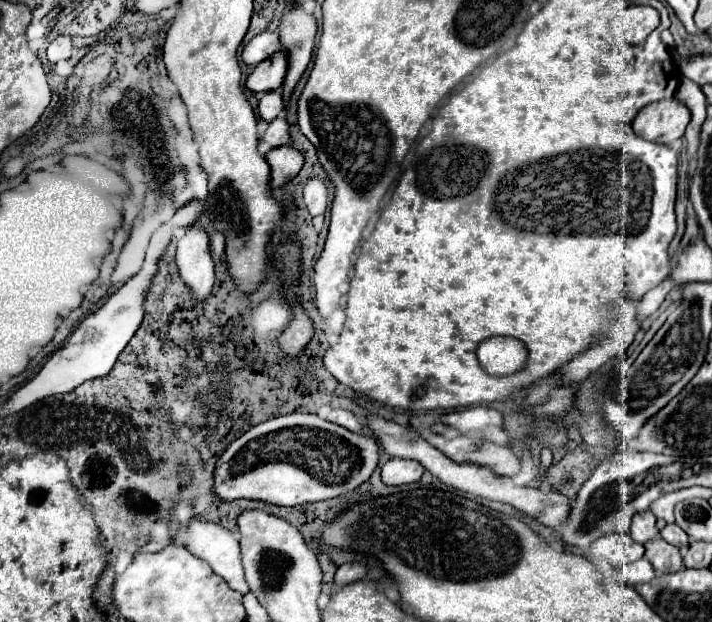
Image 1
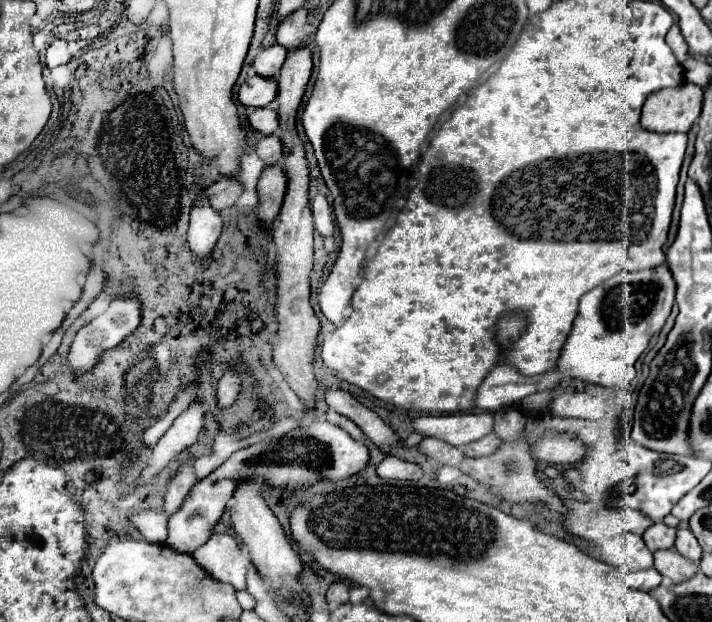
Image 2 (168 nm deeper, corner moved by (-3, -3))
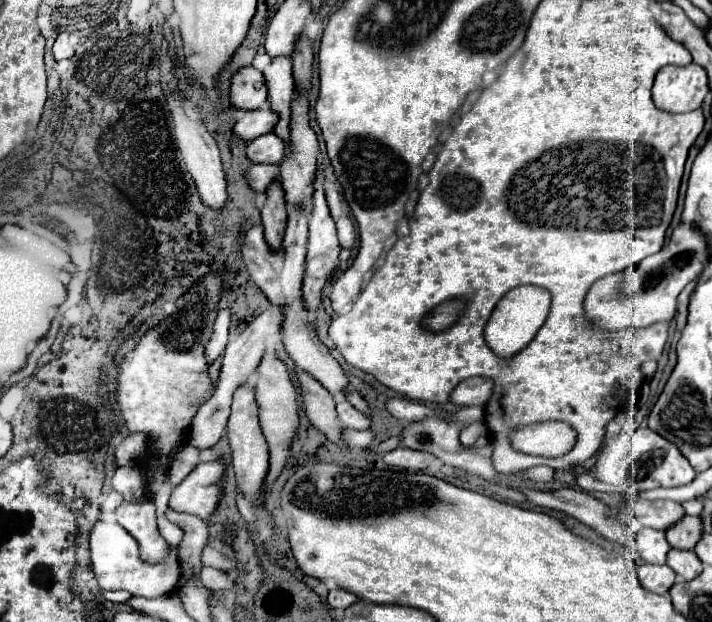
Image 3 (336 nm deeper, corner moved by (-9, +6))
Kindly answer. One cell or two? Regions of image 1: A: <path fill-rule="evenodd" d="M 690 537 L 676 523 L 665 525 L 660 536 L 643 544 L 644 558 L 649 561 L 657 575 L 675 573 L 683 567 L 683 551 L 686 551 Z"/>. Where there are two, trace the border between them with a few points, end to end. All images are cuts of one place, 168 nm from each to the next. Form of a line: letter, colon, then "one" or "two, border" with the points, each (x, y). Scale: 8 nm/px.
A: two, border (659, 536), (671, 544), (682, 551)

